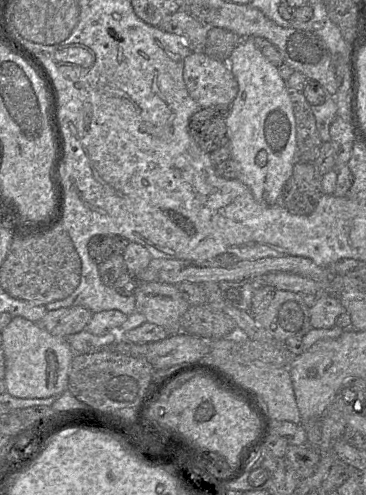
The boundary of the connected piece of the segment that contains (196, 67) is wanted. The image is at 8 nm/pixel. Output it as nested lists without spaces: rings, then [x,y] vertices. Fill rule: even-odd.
[[[191,52],[184,60],[183,80],[189,96],[200,108],[230,107],[238,92],[238,85],[228,64],[207,56],[204,52]]]

